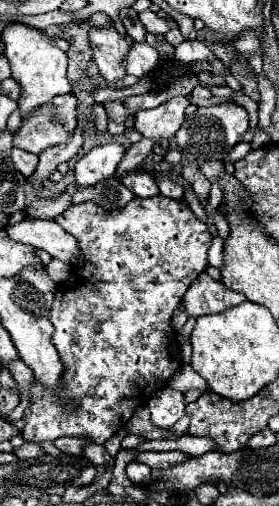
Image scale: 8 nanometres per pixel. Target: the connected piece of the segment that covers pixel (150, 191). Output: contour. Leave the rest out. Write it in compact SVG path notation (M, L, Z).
M136 171L134 175L126 175L122 183L130 187L130 191L134 191L136 197L154 197L160 193L154 177L148 171Z

